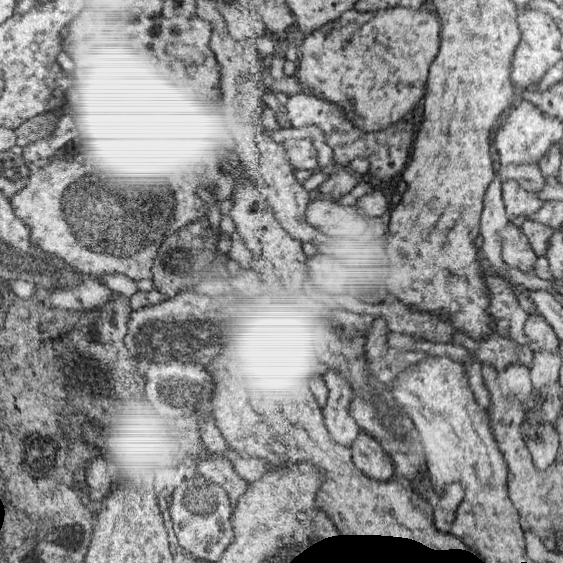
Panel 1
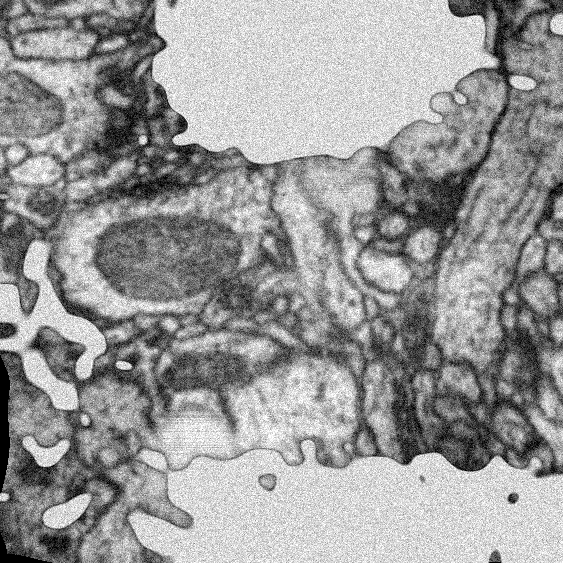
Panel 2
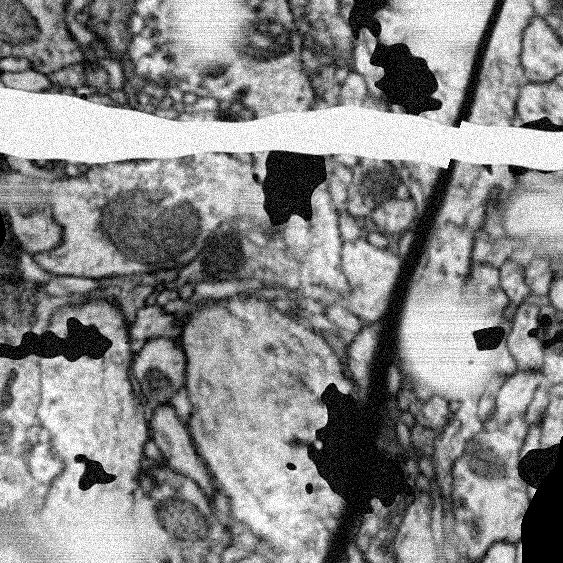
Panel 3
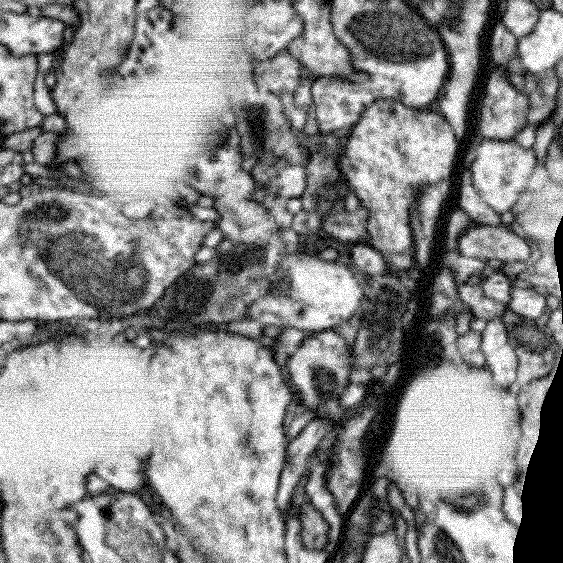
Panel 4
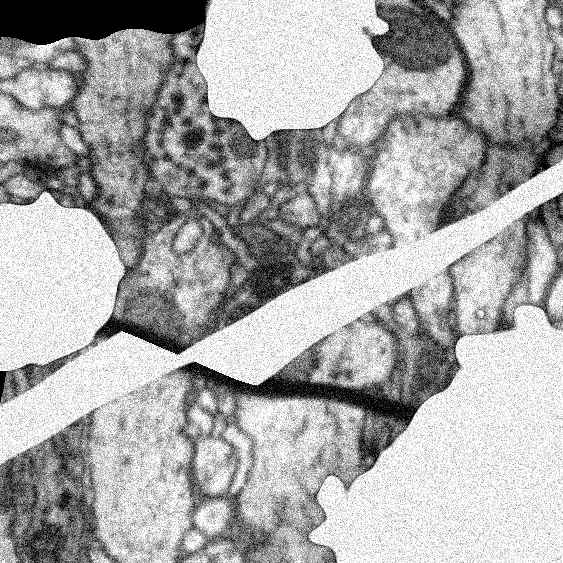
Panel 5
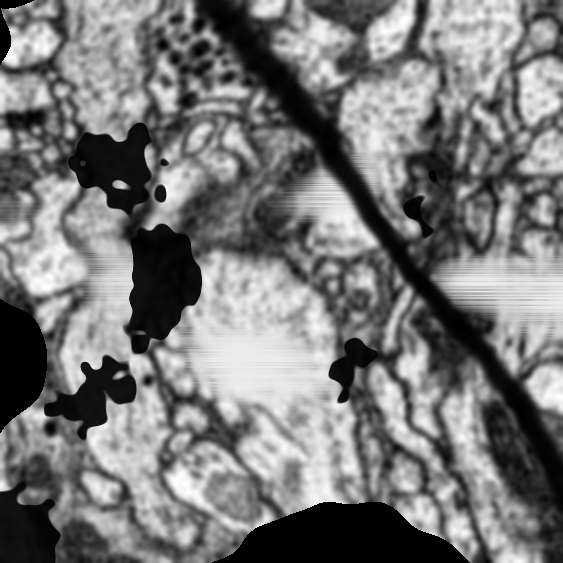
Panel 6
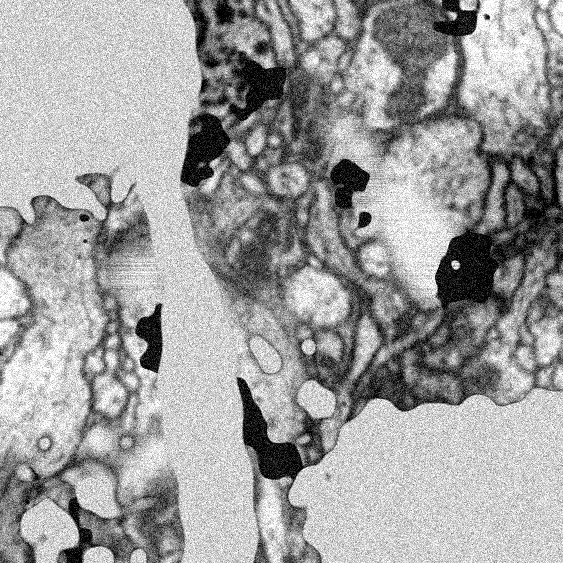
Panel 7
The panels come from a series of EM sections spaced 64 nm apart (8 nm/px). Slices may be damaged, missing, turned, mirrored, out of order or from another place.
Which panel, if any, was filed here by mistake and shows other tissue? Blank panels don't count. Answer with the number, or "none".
none

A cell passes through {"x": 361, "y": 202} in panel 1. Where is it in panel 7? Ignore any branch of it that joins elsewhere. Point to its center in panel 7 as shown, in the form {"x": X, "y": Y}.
{"x": 375, "y": 259}

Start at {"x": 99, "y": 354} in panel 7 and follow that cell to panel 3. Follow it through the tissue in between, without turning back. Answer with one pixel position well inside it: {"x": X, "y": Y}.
{"x": 151, "y": 322}

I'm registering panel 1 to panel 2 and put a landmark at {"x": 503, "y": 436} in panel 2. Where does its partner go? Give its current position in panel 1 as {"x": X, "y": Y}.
{"x": 479, "y": 352}

